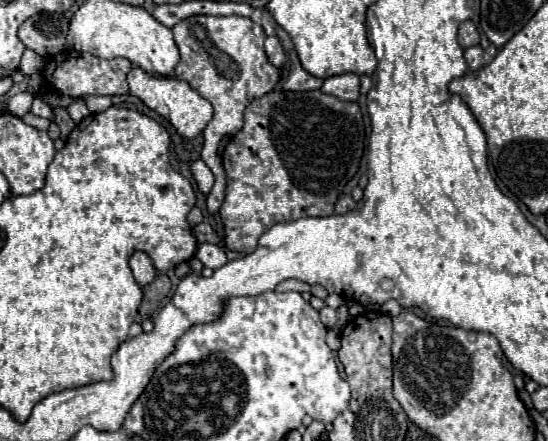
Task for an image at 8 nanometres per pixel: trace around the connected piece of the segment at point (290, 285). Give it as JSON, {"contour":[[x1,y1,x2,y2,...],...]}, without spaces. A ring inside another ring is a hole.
{"contour":[[289,279,289,281,283,281,283,283,279,283,277,287,275,287,275,291,277,293,283,293,283,291,309,291,311,287,309,285,305,285,305,283,301,283,301,281,295,281,295,279]]}

